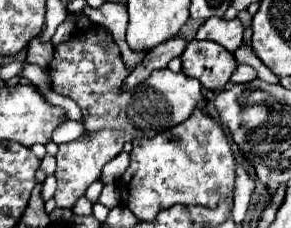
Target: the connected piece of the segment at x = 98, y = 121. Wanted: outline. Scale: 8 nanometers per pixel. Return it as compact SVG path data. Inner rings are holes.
M103 26L77 30L69 40L57 44L53 60L49 62L49 76L53 92L77 102L83 114L81 122L85 126L77 140L59 144L59 152L55 156L55 202L59 208L71 208L75 200L85 194L87 186L99 180L101 168L123 150L125 142L153 138L159 130L169 130L185 122L201 98L199 80L171 70L159 70L159 76L151 74L137 88L123 88L129 70L121 60L119 46L111 32Z

